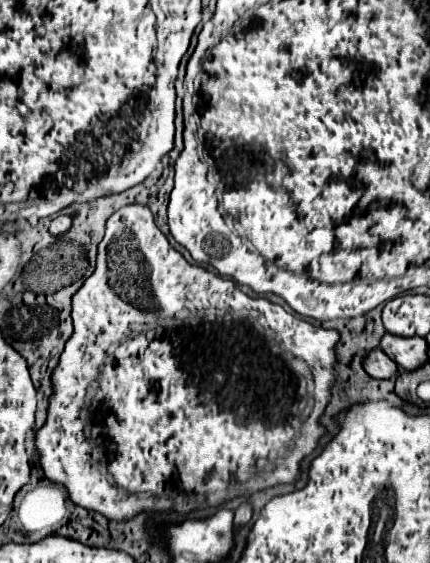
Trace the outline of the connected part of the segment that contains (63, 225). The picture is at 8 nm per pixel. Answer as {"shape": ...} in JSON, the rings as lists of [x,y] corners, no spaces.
{"shape":[[[59,214],[57,218],[53,218],[53,220],[51,220],[49,232],[51,232],[51,234],[55,234],[55,236],[61,236],[61,234],[65,234],[69,228],[71,228],[71,216]]]}

